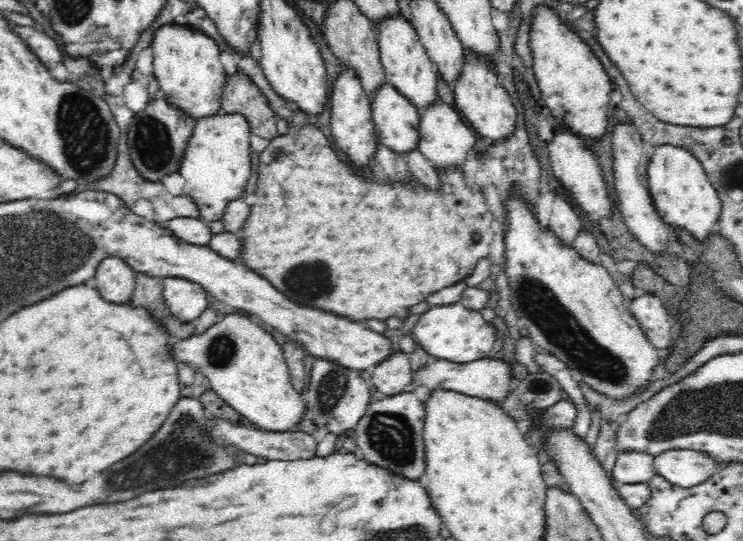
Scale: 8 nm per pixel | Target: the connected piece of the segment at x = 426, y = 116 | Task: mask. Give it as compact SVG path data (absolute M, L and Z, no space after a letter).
M434 100L420 109L418 149L435 164L435 167L465 162L467 150L476 142L476 132L468 126L468 120L454 104L446 100Z

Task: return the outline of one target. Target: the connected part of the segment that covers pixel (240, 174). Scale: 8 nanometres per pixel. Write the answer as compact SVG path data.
M222 111L196 120L179 174L185 180L183 192L194 201L198 215L207 223L223 221L232 201L246 197L248 180L254 176L251 134L251 123L240 112Z

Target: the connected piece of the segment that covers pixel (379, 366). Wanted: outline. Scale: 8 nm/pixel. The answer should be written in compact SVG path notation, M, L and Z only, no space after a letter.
M396 345L372 368L372 383L382 394L402 392L412 382L412 371L408 353Z

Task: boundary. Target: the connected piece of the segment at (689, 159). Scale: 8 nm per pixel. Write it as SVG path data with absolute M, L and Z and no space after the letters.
M658 144L649 158L647 180L653 203L668 225L680 225L704 240L718 220L722 199L706 168L692 149L683 145Z

